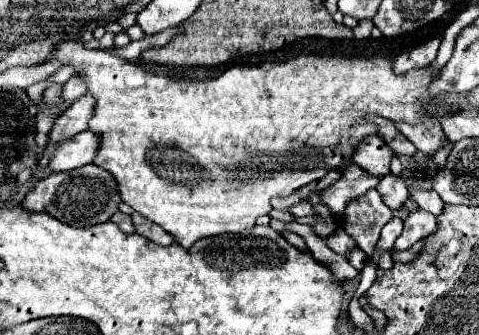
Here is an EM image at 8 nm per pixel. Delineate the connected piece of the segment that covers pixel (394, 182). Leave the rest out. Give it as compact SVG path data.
M394 174L384 176L384 178L378 182L376 190L380 192L384 204L390 206L392 210L394 210L394 208L400 208L400 206L408 200L408 188L406 188L404 180L402 180L402 178L396 178Z

